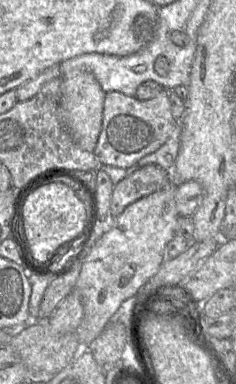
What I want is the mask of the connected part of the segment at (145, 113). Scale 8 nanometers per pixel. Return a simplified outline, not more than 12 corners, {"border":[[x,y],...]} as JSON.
{"border":[[167,90],[104,98],[93,153],[127,169],[157,151],[176,121]]}

